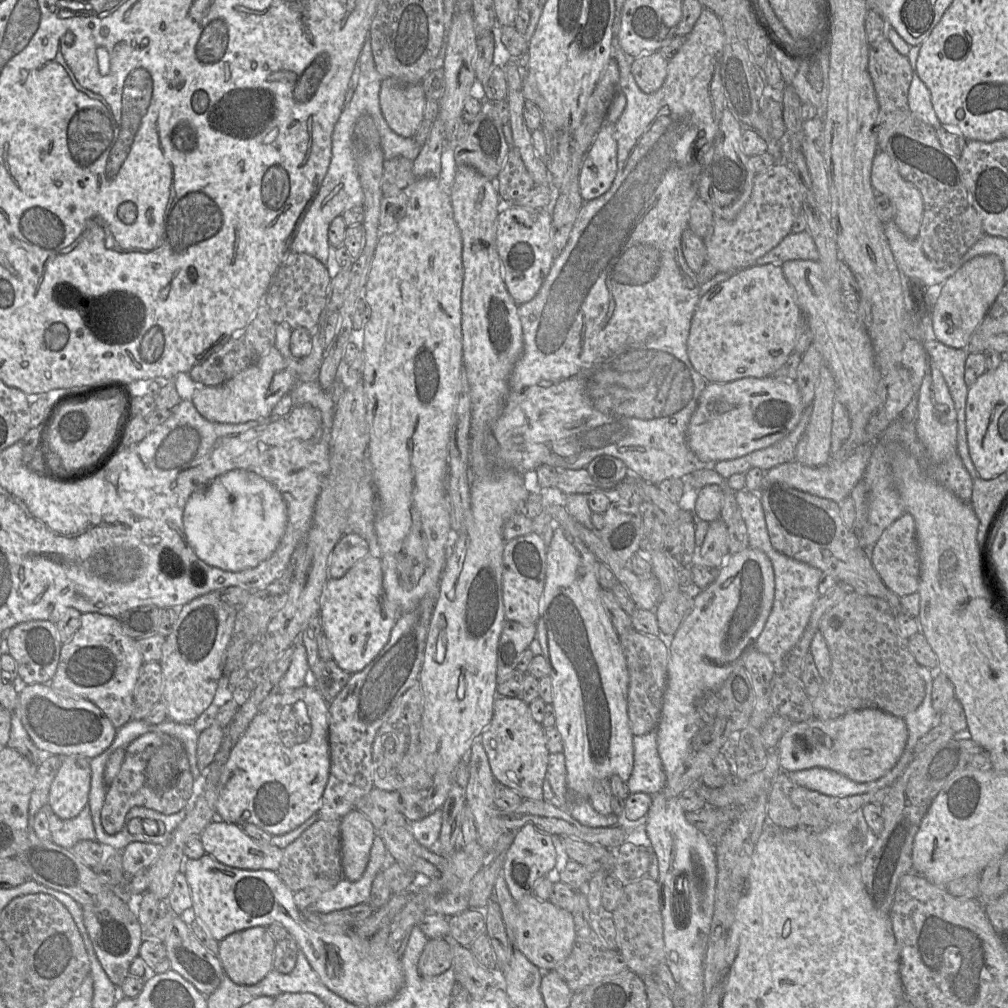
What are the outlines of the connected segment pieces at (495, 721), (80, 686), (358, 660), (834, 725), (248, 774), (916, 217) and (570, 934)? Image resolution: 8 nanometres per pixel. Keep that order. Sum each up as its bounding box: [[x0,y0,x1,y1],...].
[[477,697,550,801],[49,613,144,729],[319,554,401,674],[775,707,908,782],[216,685,330,835],[870,150,923,239],[512,893,576,972]]

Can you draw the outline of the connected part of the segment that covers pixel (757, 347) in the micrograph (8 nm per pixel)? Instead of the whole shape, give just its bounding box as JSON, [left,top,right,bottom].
[687,264,800,383]

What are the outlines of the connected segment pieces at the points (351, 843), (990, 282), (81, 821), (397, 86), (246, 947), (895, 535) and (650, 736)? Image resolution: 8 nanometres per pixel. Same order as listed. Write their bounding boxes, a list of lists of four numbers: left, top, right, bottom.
[[340,808,376,882],[930,255,1005,348],[46,805,96,849],[379,79,427,138],[217,926,275,985],[870,512,920,597],[626,731,666,795]]

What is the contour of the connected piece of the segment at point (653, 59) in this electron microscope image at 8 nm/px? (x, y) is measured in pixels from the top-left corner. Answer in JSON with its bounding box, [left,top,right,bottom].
[631,51,668,94]

